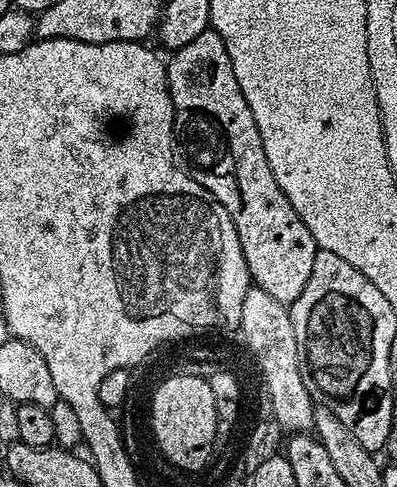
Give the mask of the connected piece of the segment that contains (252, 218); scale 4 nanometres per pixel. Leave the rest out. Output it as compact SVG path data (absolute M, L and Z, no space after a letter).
M212 29L199 35L194 42L187 43L168 58L166 73L172 97L175 137L183 153L185 148L189 156L188 164L194 179L225 208L227 215L231 215L252 284L267 291L271 299L279 299L279 303L286 307L292 305L299 295L303 295L307 279L311 279L311 267L318 247L303 219L299 219L295 207L291 207L287 195L283 195L279 183L275 183L275 175L271 175L271 163L267 163L267 155L263 151L263 139L259 139L255 115L251 115L251 107L247 107L247 99L243 98L222 37Z

